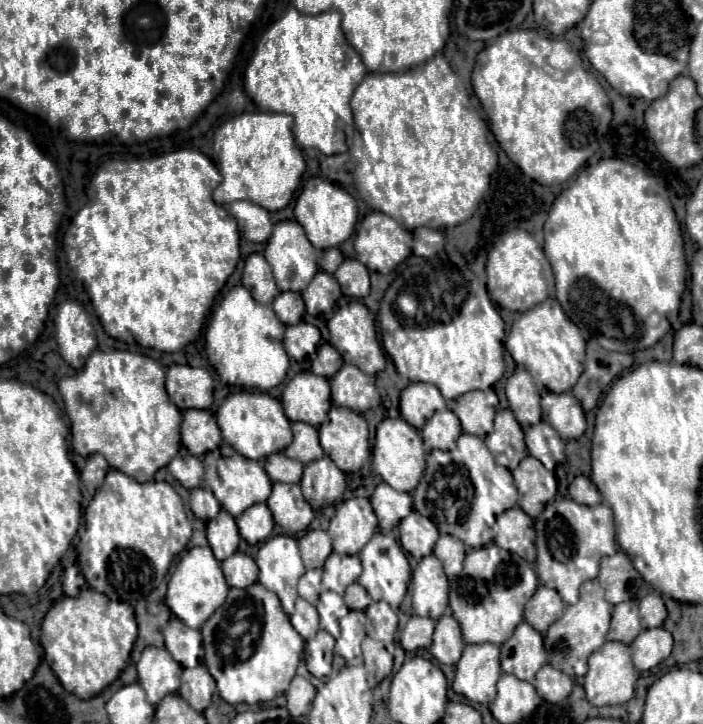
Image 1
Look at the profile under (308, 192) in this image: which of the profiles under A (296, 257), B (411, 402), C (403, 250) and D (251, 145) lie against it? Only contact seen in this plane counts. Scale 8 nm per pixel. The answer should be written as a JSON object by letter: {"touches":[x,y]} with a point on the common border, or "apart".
{"A":{"touches":[306,235]},"B":"apart","C":{"touches":[356,226]},"D":{"touches":[296,191]}}

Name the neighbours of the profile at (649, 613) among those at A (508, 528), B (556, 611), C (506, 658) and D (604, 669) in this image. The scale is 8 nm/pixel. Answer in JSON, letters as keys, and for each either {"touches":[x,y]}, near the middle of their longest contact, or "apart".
{"A":"apart","B":"apart","C":"apart","D":"apart"}

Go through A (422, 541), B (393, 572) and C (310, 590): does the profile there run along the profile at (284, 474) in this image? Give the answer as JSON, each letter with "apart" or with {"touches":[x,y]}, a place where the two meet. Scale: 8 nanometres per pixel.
{"A":"apart","B":"apart","C":"apart"}

